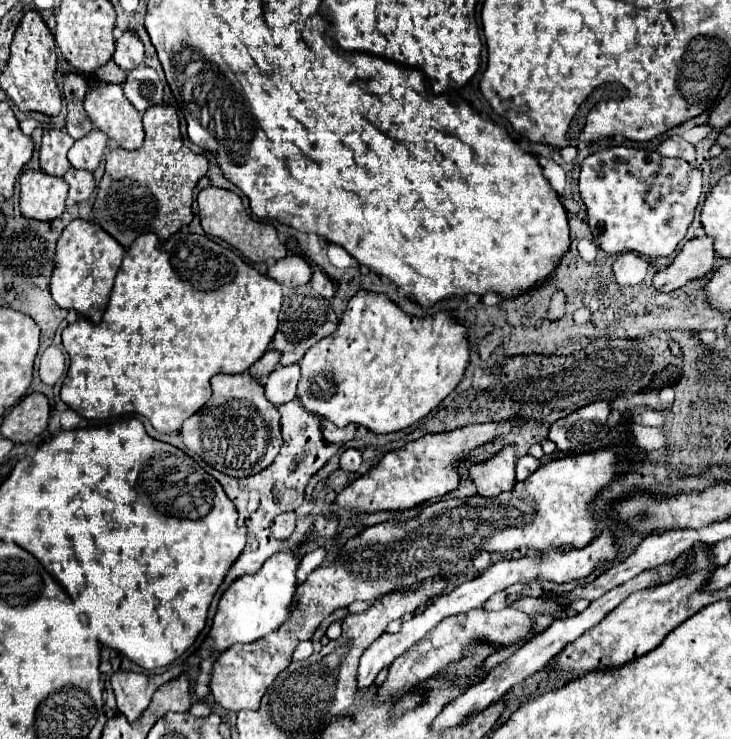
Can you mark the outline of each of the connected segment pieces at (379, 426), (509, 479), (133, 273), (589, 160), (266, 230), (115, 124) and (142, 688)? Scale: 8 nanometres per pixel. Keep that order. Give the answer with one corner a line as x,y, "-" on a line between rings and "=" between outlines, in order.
357,292
339,322
335,336
323,338
305,352
301,366
301,382
297,398
301,406
335,426
363,426
375,434
391,434
425,418
439,402
459,384
469,362
467,328
447,312
437,312
429,318
411,318
385,294
=
503,448
495,458
471,466
471,480
481,496
497,496
515,486
515,448
=
151,232
143,234
125,252
125,258
123,258
123,264
119,268
117,276
121,276
121,280
115,280
111,300
107,304
103,320
99,324
91,324
87,318
81,316
81,318
77,318
77,322
69,324
63,330
63,346
65,346
67,354
69,354
70,365
67,376
63,380
63,386
61,386
61,400
83,418
105,420
105,418
121,416
121,414
141,414
151,422
151,426
157,432
173,434
173,432
181,430
181,424
191,414
201,410
205,406
205,402
211,398
211,386
209,386
211,376
245,372
253,362
257,362
267,352
269,342
273,340
273,334
277,332
277,324
279,324
277,316
279,316
281,302
283,302
281,286
275,280
259,274
247,262
243,262
231,248
225,248
217,240
209,240
207,236
199,236
199,234
191,234
191,232
187,232
187,234
177,232
175,236
171,236
171,240
159,242
155,234
151,234
=
617,146
595,152
583,160
579,194
587,206
591,232
603,252
619,254
631,250
649,258
669,256
677,250
679,242
687,234
689,224
693,222
693,214
701,196
701,172
679,158
665,158
659,152
=
209,186
199,192
197,204
199,204
199,218
201,218
201,226
203,226
205,234
225,240
229,246
237,248
251,262
265,262
269,258
279,260
287,254
285,246
277,238
277,230
267,222
259,222
259,220
249,218
249,214
243,208
241,198
235,192
=
99,84
85,96
85,110
91,122
105,132
119,148
137,150
143,140
143,124
139,112
125,98
117,84
=
129,670
115,672
111,676
111,686
117,698
117,710
131,722
143,714
157,689
149,675

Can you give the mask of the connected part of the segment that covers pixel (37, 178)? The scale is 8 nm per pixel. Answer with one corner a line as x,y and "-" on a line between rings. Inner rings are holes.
25,170
19,178
19,208
25,218
51,222
65,210
67,182
41,170

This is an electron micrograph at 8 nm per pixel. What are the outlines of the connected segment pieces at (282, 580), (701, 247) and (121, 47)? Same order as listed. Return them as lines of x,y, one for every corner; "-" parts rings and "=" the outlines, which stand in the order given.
297,550
275,554
261,566
261,570
255,576
243,576
235,580
219,600
219,608
207,638
209,650
223,652
237,642
255,642
267,636
269,632
277,630
283,624
283,620
287,620
293,606
293,596
297,590
297,566
=
709,236
693,238
679,250
675,260
667,266
667,270
655,274
653,286
659,292
671,292
695,278
703,278
713,270
713,264
713,240
=
123,32
119,38
117,38
117,48
115,48
115,64
123,70
133,70
133,68
139,68
143,64
143,54
145,54
145,48
141,44
139,38
135,38
133,32

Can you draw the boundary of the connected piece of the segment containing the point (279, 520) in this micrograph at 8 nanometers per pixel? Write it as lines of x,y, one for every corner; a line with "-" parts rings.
285,512
281,516
275,518
275,522
271,524
271,532
277,540
287,540
295,530
295,514
293,512

